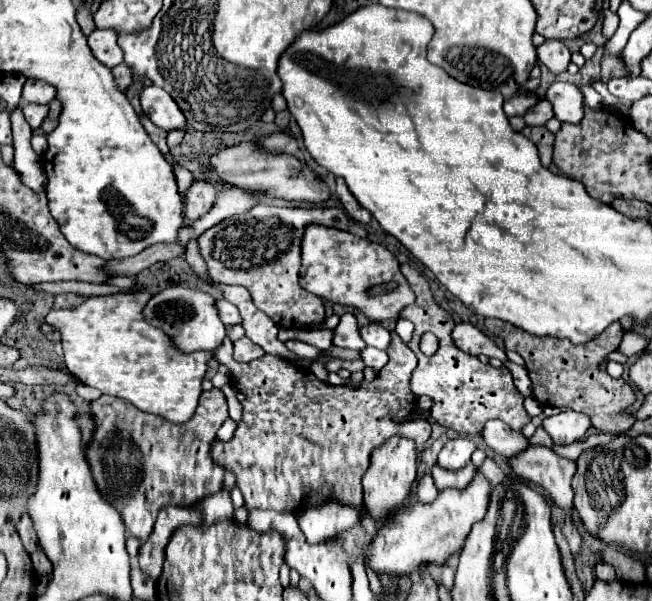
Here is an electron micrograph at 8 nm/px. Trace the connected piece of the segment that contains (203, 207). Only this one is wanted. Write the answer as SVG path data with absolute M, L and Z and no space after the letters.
M194 181L192 187L186 191L186 215L188 219L196 221L200 215L206 215L216 201L216 189L206 181Z

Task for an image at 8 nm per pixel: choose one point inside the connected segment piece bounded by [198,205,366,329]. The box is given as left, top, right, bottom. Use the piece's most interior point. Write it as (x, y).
(260, 250)

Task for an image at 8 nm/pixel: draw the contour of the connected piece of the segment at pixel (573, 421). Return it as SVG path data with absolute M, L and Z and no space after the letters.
M562 411L558 415L546 417L542 421L542 427L556 445L570 445L584 437L586 429L590 427L590 419L588 415L576 411Z

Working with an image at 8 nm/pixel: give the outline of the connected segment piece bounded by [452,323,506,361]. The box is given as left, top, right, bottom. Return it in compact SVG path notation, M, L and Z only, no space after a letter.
M460 323L454 327L452 331L452 339L456 343L458 349L466 351L468 355L488 355L488 357L498 357L502 361L506 361L506 353L496 347L494 341L490 341L478 327L474 327L472 323Z

